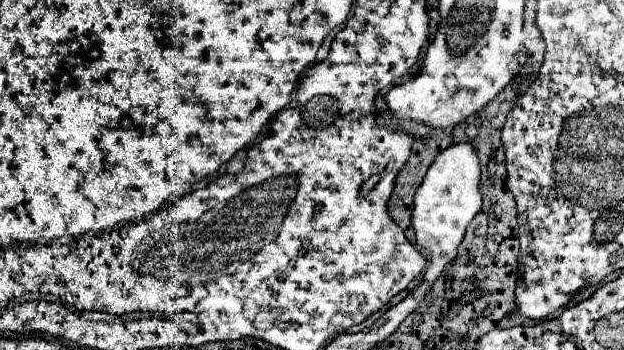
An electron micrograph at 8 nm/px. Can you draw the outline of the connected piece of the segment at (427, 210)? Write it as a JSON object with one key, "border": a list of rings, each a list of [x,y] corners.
{"border":[[[470,143],[450,145],[436,157],[432,167],[428,169],[428,175],[424,177],[424,183],[420,185],[420,191],[416,191],[414,199],[412,225],[416,229],[416,241],[420,247],[424,247],[424,251],[430,257],[428,271],[424,273],[426,287],[430,287],[440,277],[444,267],[456,257],[466,227],[480,209],[482,209],[482,195],[480,195],[478,153]]]}

